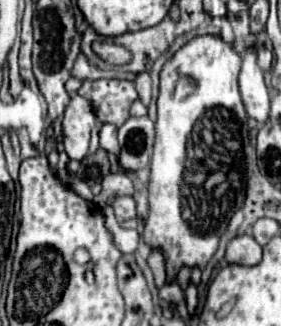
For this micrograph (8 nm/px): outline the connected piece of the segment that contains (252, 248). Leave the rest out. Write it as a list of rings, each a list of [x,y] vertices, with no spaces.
[[[243,234],[233,238],[227,244],[225,260],[229,264],[241,264],[241,266],[255,266],[261,260],[261,246],[253,240],[253,236]]]

